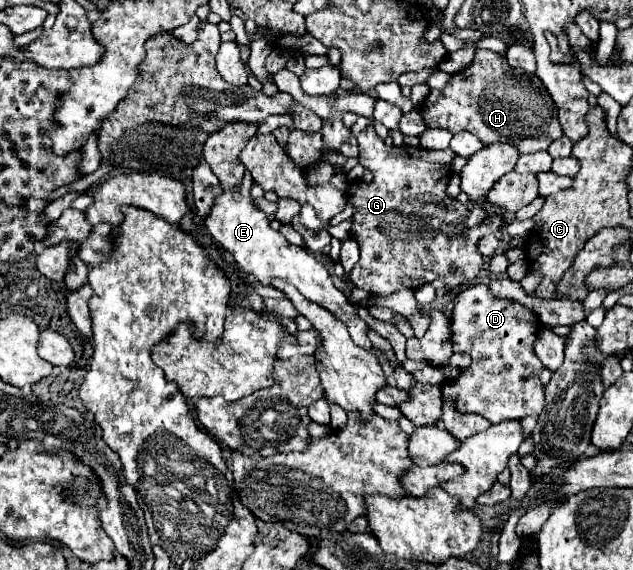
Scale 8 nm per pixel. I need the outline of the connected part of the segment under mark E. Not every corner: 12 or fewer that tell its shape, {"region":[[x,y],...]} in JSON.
{"region":[[215,197],[203,221],[211,237],[263,285],[273,277],[339,315],[357,347],[367,323],[315,255],[269,227],[251,197]]}

